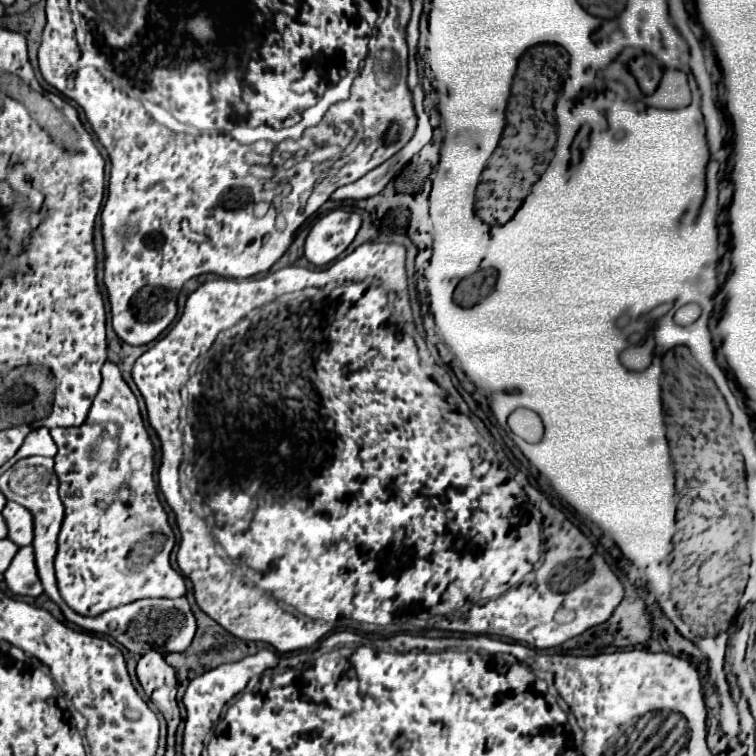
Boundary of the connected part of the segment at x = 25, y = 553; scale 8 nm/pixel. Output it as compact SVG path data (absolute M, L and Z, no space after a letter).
M22 546L18 550L12 564L4 572L4 580L14 594L20 594L20 596L40 596L42 594L40 578L36 578L32 546Z

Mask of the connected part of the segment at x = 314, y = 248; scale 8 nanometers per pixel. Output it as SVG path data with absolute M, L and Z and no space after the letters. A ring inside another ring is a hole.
M332 210L322 216L306 236L304 256L316 266L334 262L354 240L362 224L360 214L346 210Z

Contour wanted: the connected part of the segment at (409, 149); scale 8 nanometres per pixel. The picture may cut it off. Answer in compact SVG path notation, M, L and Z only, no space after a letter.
M414 134L414 138L398 154L388 158L384 164L380 164L378 168L370 170L366 176L362 176L356 182L340 186L332 194L332 200L346 200L346 198L360 200L360 198L370 198L370 196L378 194L378 192L382 192L384 186L412 160L412 156L418 154L420 146L430 142L430 138L432 138L432 134Z

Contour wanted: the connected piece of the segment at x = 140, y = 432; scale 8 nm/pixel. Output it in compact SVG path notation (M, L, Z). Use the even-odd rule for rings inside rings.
M106 362L102 366L102 384L84 426L52 428L50 436L58 446L54 470L60 480L60 498L64 504L64 520L54 558L56 584L64 602L82 616L96 616L138 598L184 596L184 578L170 566L170 552L176 544L176 534L168 524L166 510L158 500L152 478L154 446L144 428L136 396L124 382L116 364ZM116 438L132 438L132 442L116 442Z

